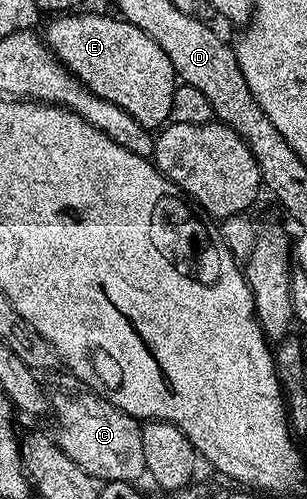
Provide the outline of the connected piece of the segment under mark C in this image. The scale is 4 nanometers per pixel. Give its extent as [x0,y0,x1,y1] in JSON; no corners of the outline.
[55,390,148,483]

